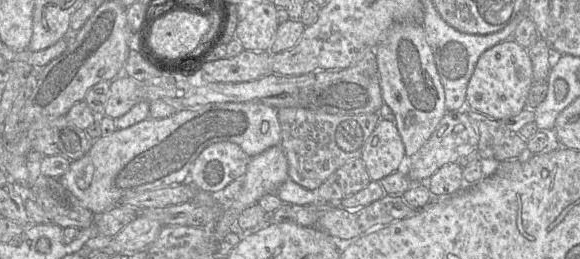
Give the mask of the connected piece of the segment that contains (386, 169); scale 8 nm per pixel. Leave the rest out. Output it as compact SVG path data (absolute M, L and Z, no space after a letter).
M379 120L365 143L361 159L371 181L402 170L408 157L395 122Z

